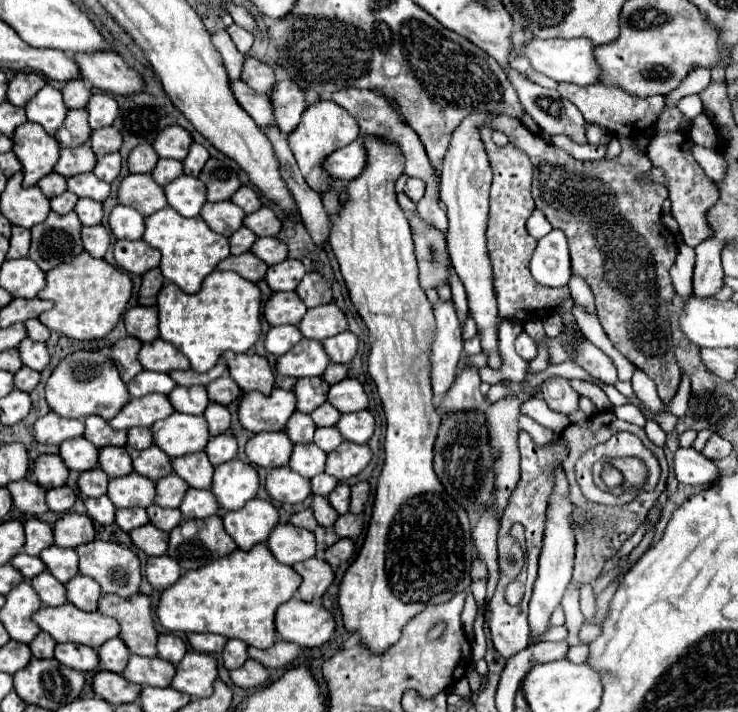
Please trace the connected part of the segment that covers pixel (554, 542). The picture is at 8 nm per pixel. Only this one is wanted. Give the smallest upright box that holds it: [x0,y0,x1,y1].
[530,466,574,640]

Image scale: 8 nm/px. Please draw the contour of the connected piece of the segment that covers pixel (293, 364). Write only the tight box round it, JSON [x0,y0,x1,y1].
[278,340,330,376]

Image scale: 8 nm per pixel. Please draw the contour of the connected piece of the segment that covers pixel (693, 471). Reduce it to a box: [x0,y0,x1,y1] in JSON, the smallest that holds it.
[674,448,720,486]

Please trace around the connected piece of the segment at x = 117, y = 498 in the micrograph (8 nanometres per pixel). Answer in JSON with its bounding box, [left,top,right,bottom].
[108,472,156,508]

